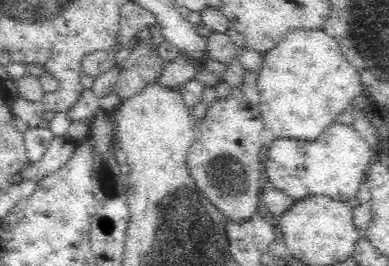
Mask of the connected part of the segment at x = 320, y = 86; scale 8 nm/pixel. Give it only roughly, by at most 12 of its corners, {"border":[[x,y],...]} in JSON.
{"border":[[293,28],[256,73],[261,123],[304,141],[360,94],[323,29]]}

